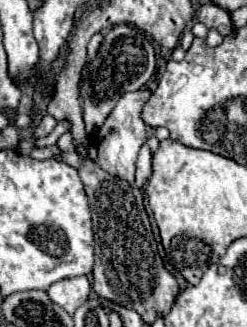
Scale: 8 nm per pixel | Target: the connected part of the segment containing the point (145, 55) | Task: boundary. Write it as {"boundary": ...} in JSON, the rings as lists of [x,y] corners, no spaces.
{"boundary":[[[128,24],[114,26],[104,36],[104,42],[100,44],[96,58],[88,64],[88,72],[82,76],[80,102],[82,102],[82,114],[84,114],[84,124],[88,126],[88,134],[100,130],[102,122],[114,110],[122,94],[140,90],[152,78],[154,72],[156,72],[156,56],[148,38],[138,28],[132,28]]]}

